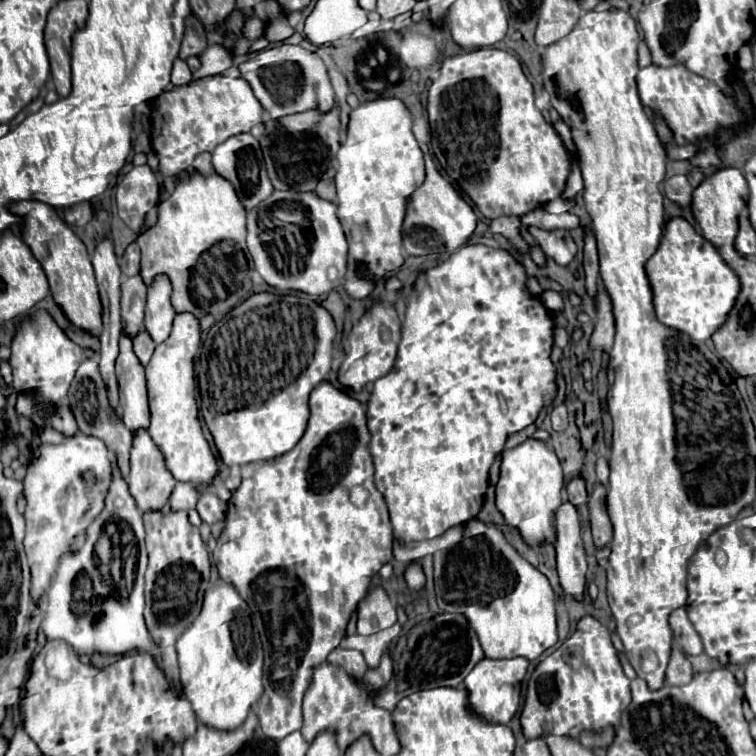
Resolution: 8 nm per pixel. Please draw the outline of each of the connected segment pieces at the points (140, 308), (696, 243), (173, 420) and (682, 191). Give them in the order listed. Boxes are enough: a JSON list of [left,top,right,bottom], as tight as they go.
[[122,275,146,335],[646,217,740,341],[146,311,218,483],[664,175,692,207]]

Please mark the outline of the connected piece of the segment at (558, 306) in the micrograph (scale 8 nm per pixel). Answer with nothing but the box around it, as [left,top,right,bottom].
[541,290,564,312]

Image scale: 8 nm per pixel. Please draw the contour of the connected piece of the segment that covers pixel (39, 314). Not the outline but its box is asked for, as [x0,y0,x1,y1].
[10,309,84,405]

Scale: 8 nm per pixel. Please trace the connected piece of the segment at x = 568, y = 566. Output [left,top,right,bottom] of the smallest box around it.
[556,503,586,599]

